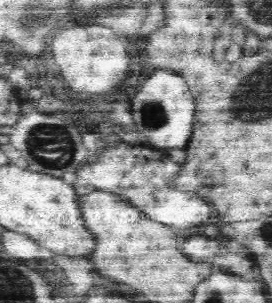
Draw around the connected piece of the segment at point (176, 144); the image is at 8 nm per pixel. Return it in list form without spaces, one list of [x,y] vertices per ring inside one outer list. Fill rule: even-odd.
[[[167,70],[139,71],[137,77],[145,83],[145,87],[137,91],[130,109],[141,141],[147,141],[149,145],[165,151],[186,149],[193,133],[195,113],[193,95],[188,83],[181,79],[181,75]]]

